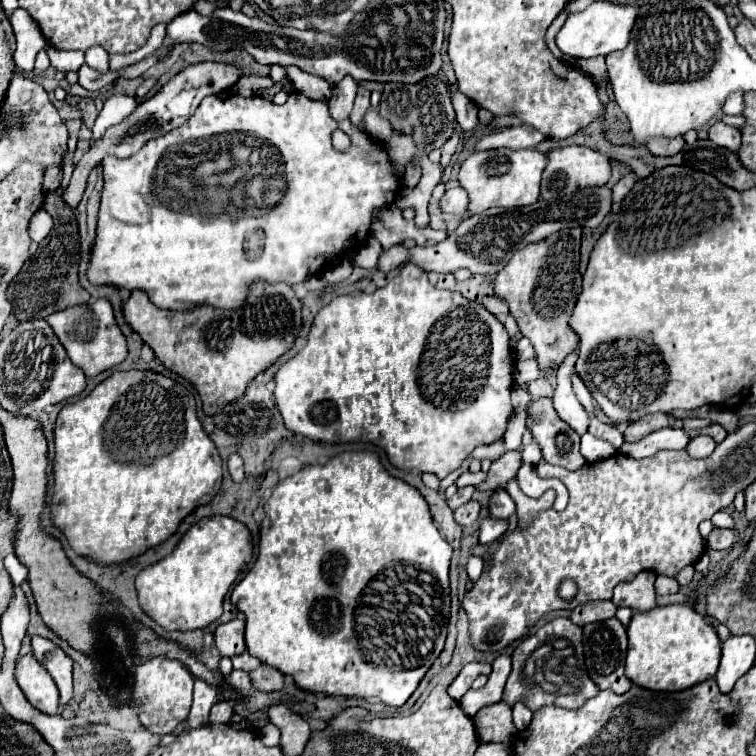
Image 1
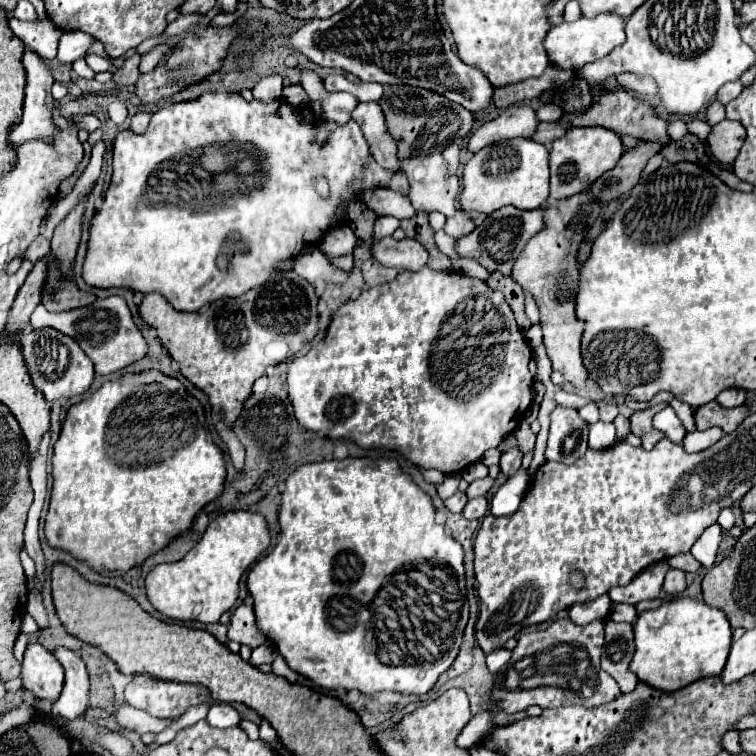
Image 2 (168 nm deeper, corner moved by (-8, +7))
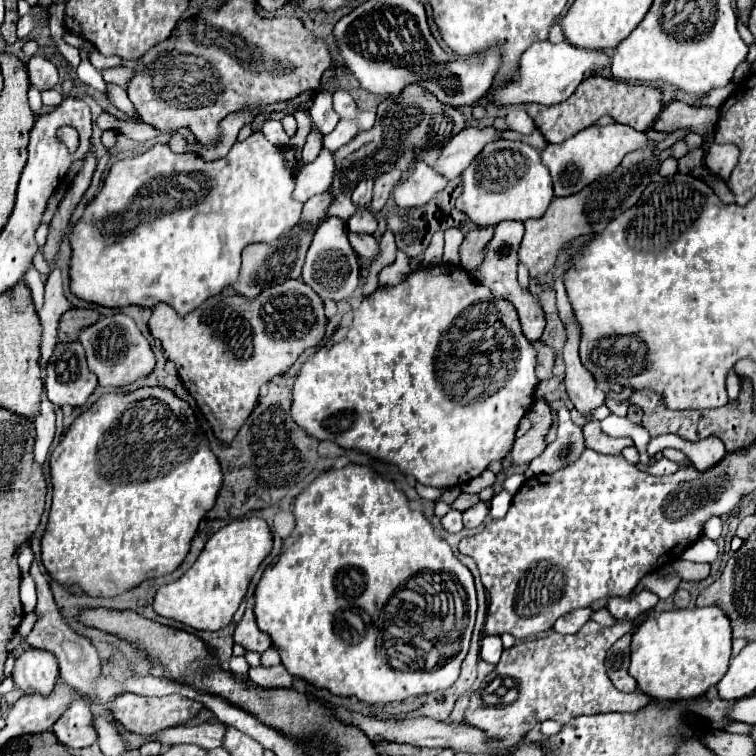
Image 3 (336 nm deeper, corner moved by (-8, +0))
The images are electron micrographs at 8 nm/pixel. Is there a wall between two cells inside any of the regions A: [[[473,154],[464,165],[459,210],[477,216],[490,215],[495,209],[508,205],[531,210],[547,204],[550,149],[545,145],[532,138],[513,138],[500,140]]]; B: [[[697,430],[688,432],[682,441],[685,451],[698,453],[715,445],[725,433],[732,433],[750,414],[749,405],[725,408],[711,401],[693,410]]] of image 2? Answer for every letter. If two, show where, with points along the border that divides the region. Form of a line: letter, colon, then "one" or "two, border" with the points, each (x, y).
A: one
B: two, border (697, 430), (703, 430), (714, 425), (724, 434)

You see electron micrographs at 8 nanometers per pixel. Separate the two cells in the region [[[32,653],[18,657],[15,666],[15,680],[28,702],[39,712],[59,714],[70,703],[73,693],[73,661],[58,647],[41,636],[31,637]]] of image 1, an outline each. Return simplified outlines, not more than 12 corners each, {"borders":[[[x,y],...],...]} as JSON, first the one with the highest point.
{"borders":[[[41,636],[32,653],[59,690],[59,709],[73,693],[73,661]],[[33,653],[18,657],[15,680],[39,712],[59,714],[59,690]]]}

